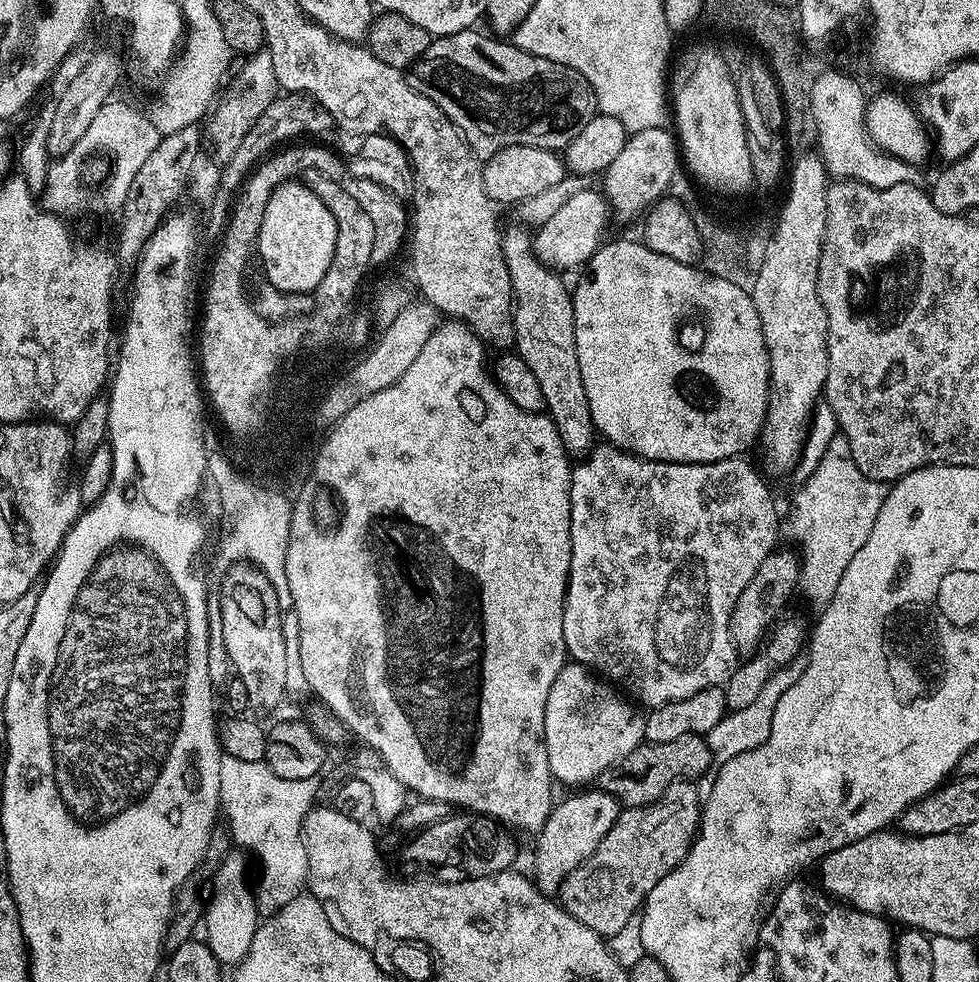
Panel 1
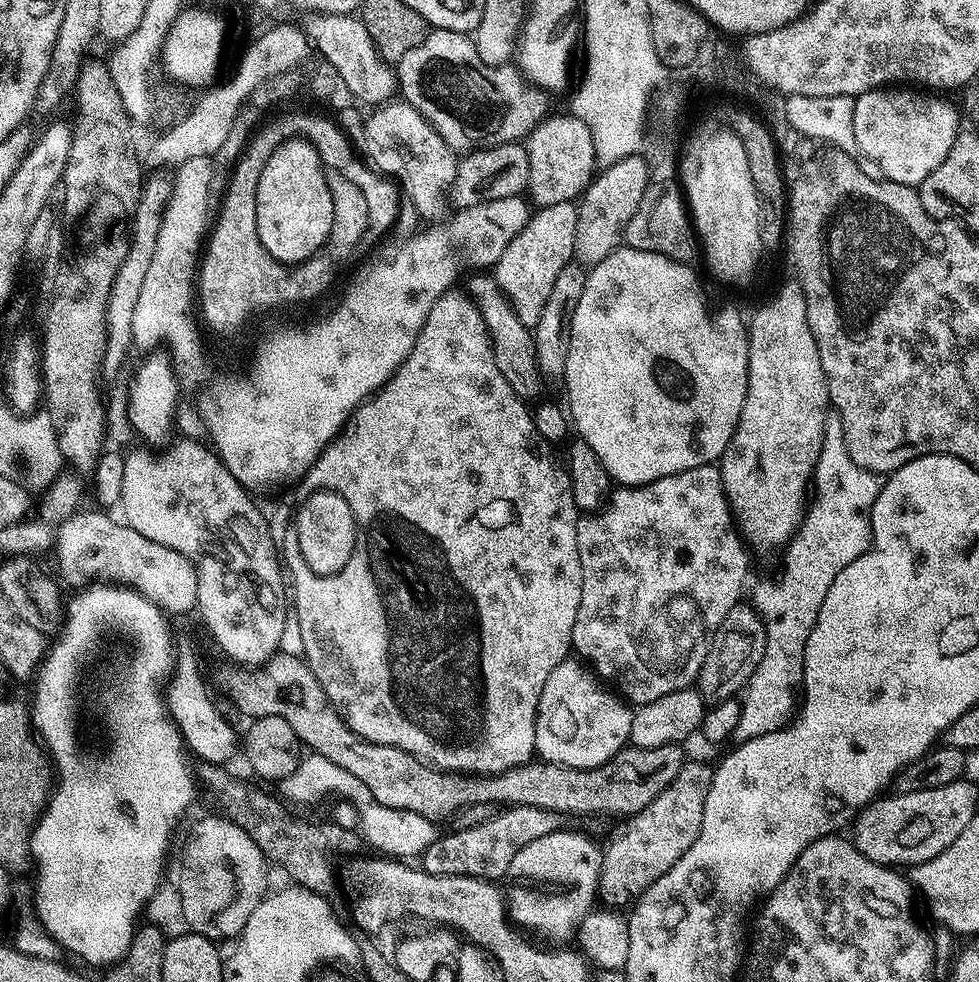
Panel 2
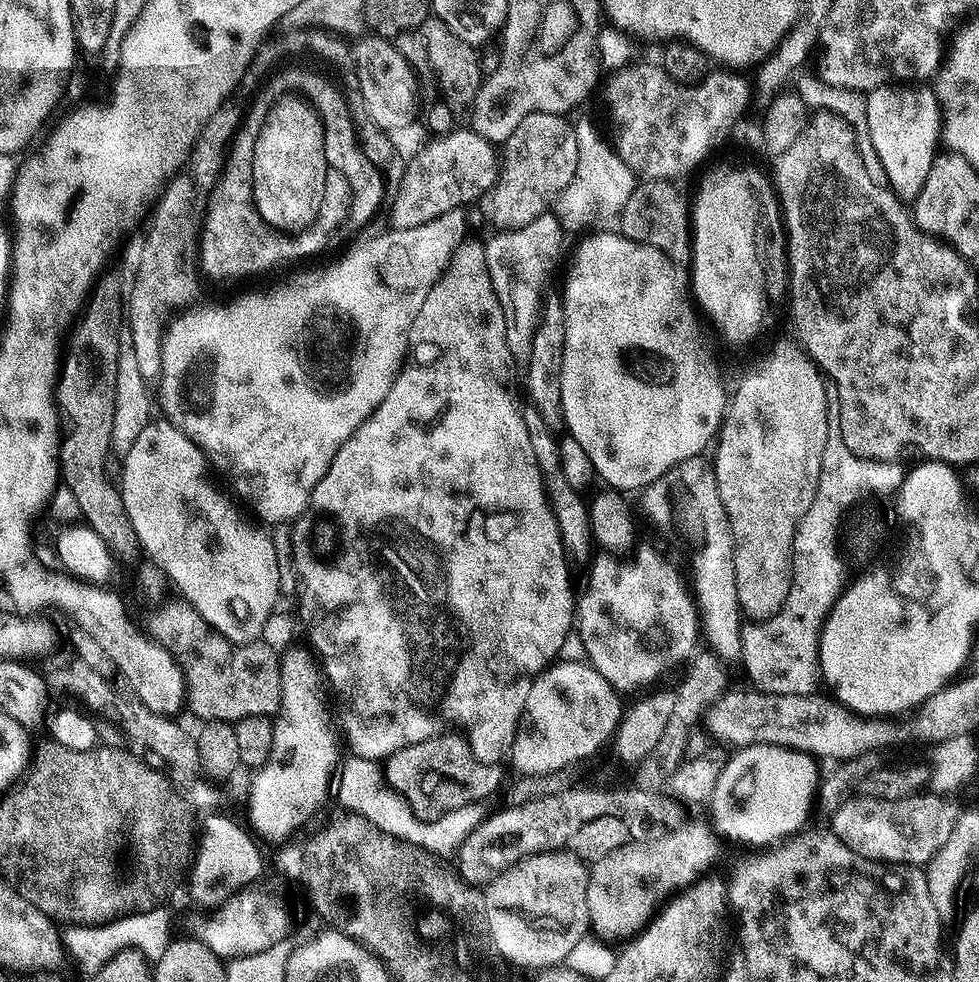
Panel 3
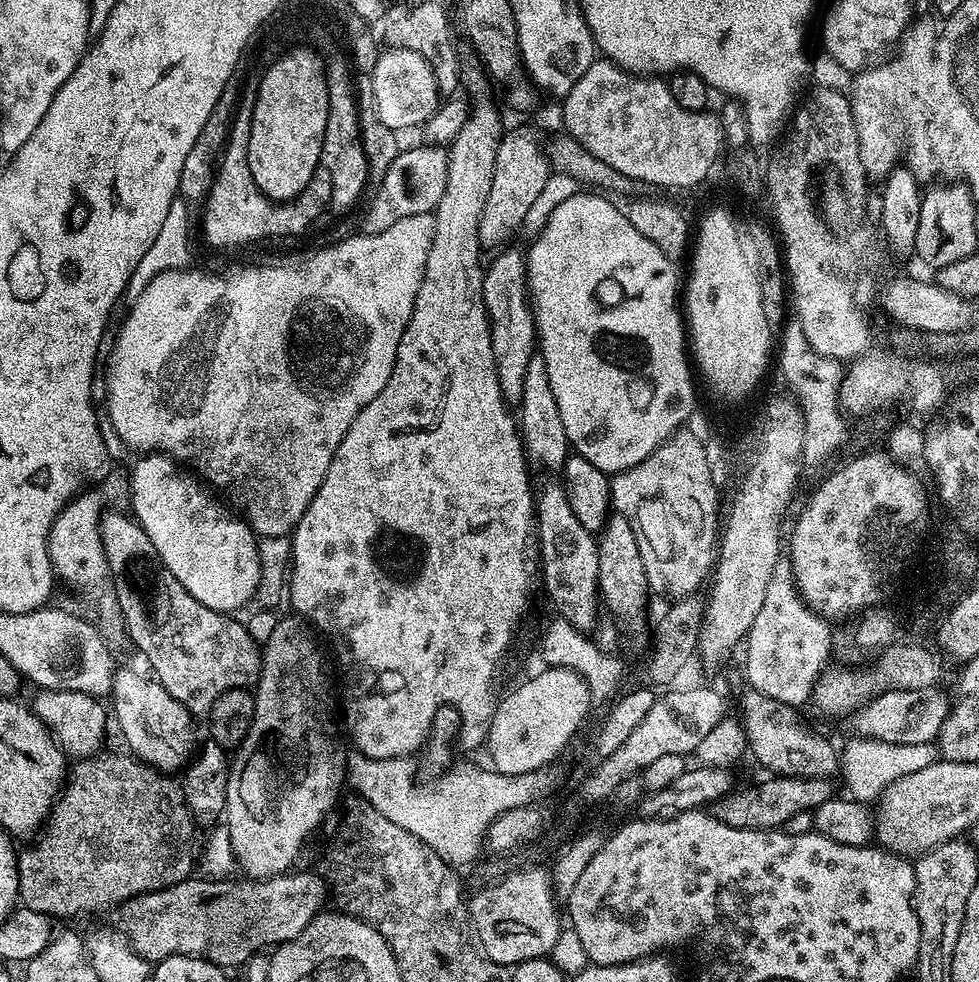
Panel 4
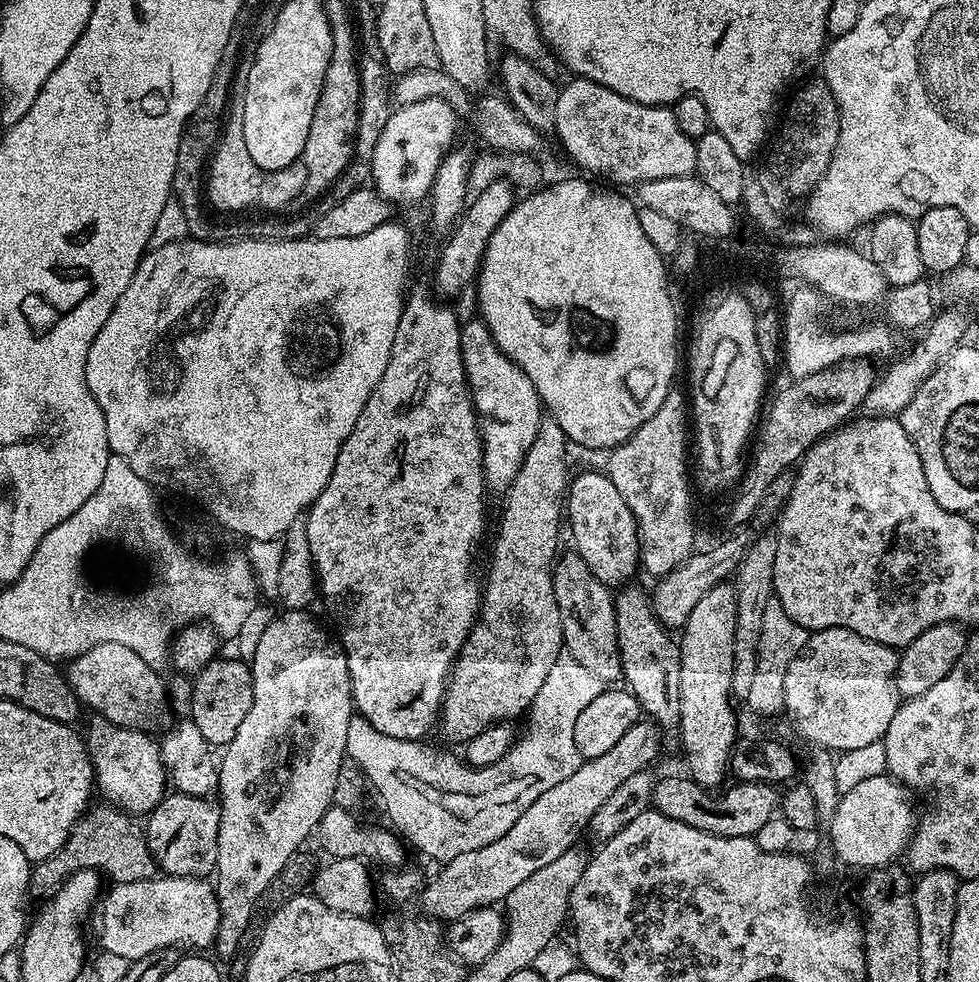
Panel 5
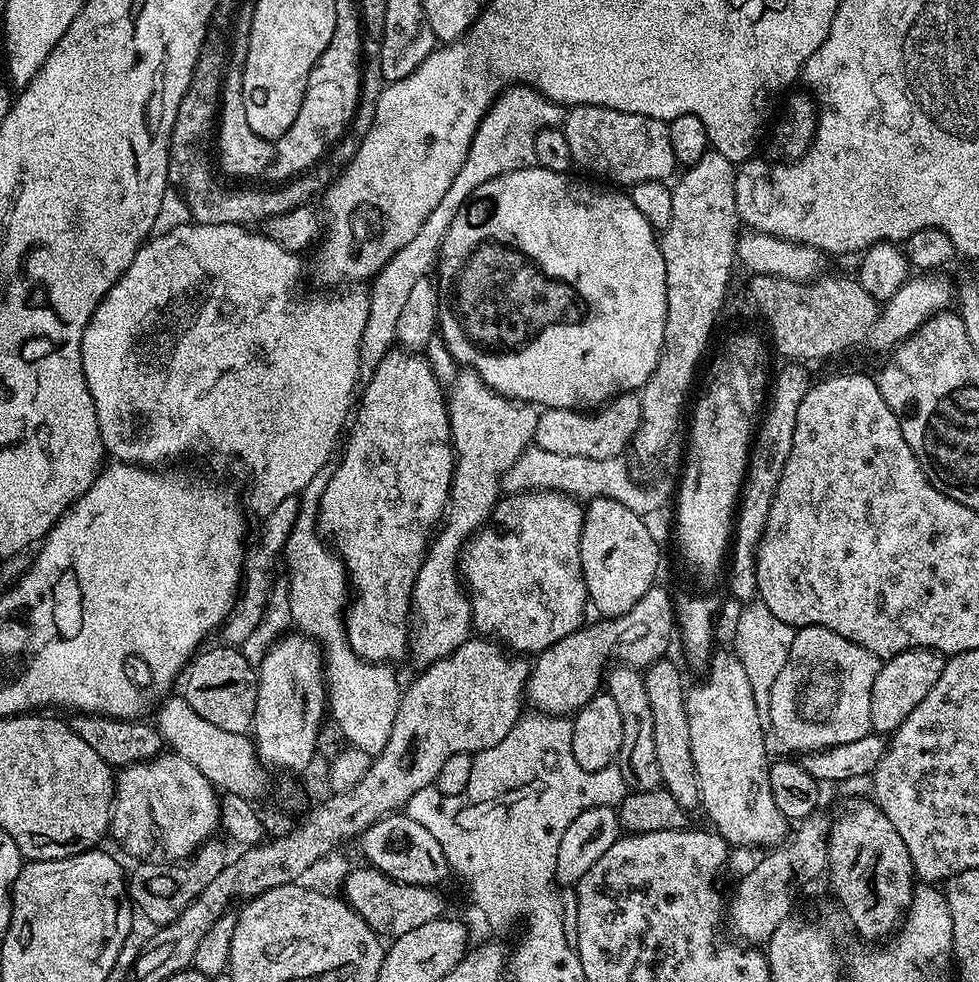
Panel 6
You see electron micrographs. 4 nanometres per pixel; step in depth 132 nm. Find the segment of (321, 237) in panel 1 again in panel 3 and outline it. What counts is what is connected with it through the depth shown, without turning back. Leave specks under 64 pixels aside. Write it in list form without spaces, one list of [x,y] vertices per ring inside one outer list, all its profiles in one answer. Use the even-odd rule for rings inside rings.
[[[303,98],[288,99],[277,100],[270,114],[263,117],[259,125],[252,159],[252,201],[256,204],[258,214],[268,225],[278,232],[295,234],[308,228],[314,222],[314,218],[320,215],[329,167],[324,149],[324,127],[320,122],[319,114]]]

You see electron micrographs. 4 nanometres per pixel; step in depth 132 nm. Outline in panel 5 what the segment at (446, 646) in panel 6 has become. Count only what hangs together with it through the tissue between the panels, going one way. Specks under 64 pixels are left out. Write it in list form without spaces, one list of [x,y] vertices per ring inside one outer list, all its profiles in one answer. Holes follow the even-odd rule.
[[[465,319],[460,325],[460,349],[464,373],[472,393],[472,404],[480,421],[480,440],[484,443],[484,482],[500,494],[514,482],[526,450],[530,450],[542,419],[542,405],[534,382],[494,342],[483,320]]]

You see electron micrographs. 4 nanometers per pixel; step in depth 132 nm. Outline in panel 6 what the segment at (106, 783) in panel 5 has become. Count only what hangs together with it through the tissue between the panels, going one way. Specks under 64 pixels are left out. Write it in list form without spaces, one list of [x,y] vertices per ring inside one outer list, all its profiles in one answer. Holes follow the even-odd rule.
[[[161,754],[153,760],[132,764],[119,769],[114,776],[114,803],[112,806],[111,831],[124,832],[124,848],[136,858],[148,858],[156,844],[165,852],[169,861],[175,862],[192,855],[205,840],[217,835],[220,825],[220,799],[218,790],[198,770],[190,766],[186,758],[175,754]]]

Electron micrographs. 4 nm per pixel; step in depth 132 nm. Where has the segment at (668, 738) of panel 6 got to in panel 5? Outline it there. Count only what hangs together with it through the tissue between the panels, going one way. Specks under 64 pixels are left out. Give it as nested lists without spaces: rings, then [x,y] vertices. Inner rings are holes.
[[[624,586],[615,593],[617,642],[621,654],[621,670],[623,683],[627,691],[634,694],[640,711],[647,719],[651,720],[661,733],[675,733],[680,726],[680,646],[675,639],[671,640],[669,629],[661,624],[652,609],[652,601],[647,591],[640,588]]]

